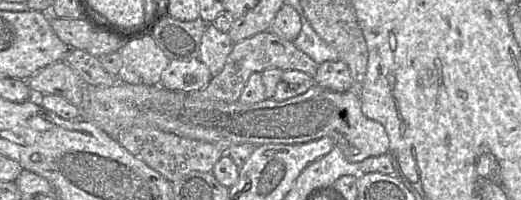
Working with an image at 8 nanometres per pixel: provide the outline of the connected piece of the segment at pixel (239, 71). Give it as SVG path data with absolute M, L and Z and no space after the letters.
M270 30L255 34L254 36L234 43L231 53L228 55L223 70L212 77L209 84L202 90L189 92L187 96L217 99L232 103L238 100L241 92L252 73L262 72L268 68L286 70L299 70L310 76L316 75L319 64L307 54L296 48L291 41L279 38Z

